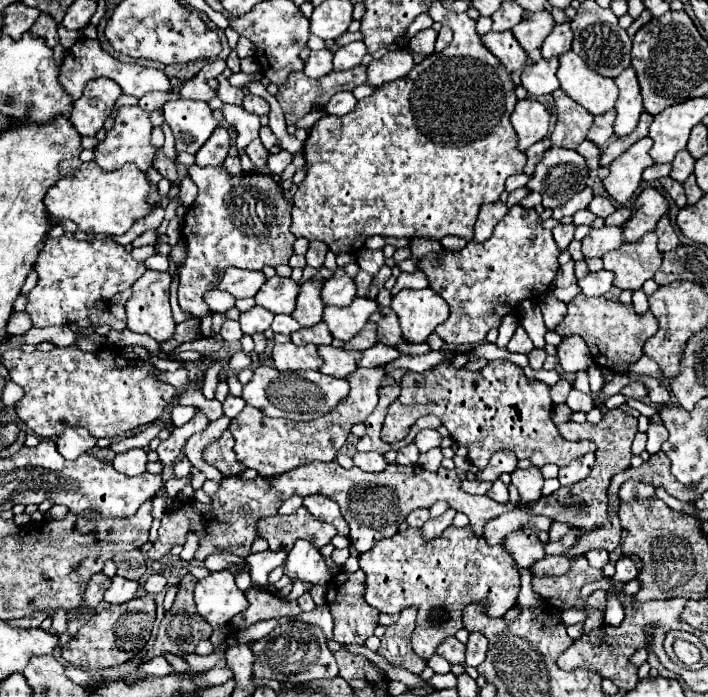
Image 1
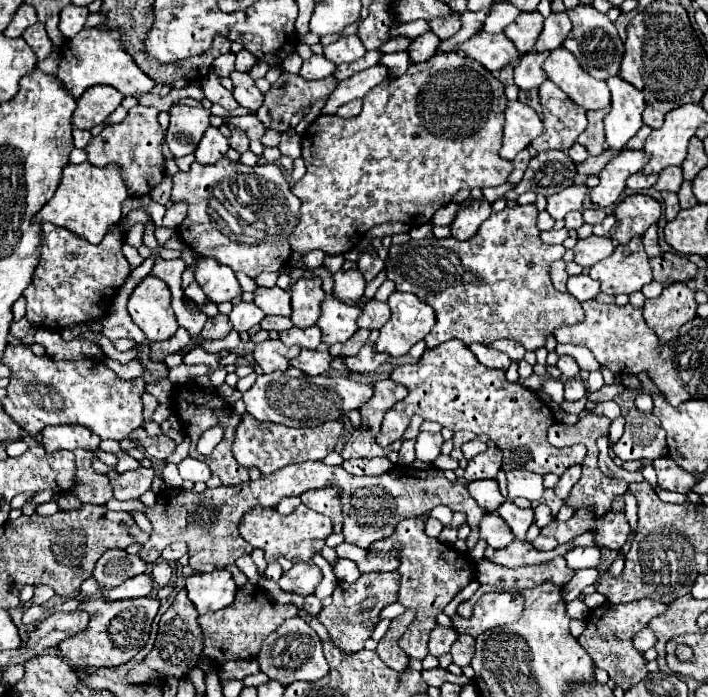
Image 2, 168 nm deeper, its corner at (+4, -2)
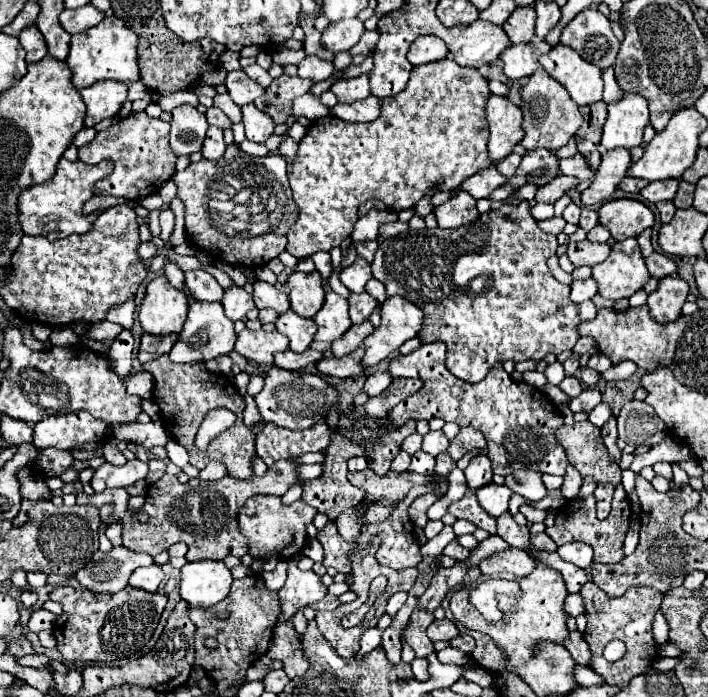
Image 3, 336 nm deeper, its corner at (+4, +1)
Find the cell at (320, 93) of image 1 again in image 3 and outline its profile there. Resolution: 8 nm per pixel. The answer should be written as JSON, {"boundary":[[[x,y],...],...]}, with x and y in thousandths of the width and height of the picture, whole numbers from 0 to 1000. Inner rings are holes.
{"boundary":[[[395,108],[381,119],[376,133],[362,142],[359,148],[364,156],[379,162],[390,179],[404,176],[407,165],[412,162],[412,145],[429,133],[435,133],[441,125],[438,113],[427,110],[410,110],[410,108]]]}

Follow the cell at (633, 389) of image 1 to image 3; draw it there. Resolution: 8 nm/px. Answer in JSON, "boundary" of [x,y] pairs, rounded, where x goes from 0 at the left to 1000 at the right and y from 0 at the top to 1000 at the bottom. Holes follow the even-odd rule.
{"boundary":[[[825,558],[816,570],[805,572],[802,584],[805,584],[811,593],[816,593],[816,590],[833,593],[833,590],[847,578],[847,575],[850,575],[850,567],[847,567],[845,558]]]}

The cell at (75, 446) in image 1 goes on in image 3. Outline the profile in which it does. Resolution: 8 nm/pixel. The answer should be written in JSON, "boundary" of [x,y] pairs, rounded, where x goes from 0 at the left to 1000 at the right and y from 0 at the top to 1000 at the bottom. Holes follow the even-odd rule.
{"boundary":[[[124,590],[62,598],[48,610],[48,641],[56,647],[68,641],[105,644],[119,636],[147,636],[150,630],[153,610]]]}

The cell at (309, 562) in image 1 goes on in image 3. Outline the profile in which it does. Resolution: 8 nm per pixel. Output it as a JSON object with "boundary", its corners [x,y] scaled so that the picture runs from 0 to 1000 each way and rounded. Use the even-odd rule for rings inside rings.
{"boundary":[[[428,796],[407,805],[407,831],[401,842],[393,848],[395,854],[395,882],[393,891],[410,891],[424,871],[432,871],[444,862],[452,862],[460,854],[460,845],[452,836],[452,828],[444,819],[424,819],[421,808]]]}

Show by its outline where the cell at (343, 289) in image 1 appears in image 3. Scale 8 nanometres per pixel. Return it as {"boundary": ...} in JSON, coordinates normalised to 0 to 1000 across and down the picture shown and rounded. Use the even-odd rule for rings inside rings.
{"boundary":[[[506,369],[494,383],[489,383],[483,392],[480,392],[480,403],[497,418],[497,420],[511,420],[514,418],[514,409],[525,400],[525,389],[523,389],[523,380],[517,372]]]}

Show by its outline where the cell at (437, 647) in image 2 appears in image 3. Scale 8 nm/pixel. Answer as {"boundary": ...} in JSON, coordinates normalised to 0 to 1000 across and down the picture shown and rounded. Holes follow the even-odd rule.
{"boundary":[[[613,888],[610,897],[605,900],[605,914],[610,920],[636,920],[644,911],[647,911],[647,902],[644,902],[644,897],[636,888],[624,888],[624,891]]]}

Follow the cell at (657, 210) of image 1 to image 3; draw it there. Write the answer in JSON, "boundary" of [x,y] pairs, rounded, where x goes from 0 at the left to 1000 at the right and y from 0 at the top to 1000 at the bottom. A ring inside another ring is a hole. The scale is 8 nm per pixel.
{"boundary":[[[870,286],[845,300],[845,317],[862,331],[867,346],[898,340],[907,329],[924,323],[924,306],[904,288]]]}

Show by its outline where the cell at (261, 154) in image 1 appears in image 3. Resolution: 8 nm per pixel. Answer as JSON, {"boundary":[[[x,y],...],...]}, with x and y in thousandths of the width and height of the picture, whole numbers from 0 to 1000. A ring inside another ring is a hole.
{"boundary":[[[297,154],[297,156],[291,159],[291,171],[294,171],[297,179],[305,179],[305,182],[311,182],[311,185],[322,185],[322,182],[328,182],[325,171],[322,171],[308,154]]]}

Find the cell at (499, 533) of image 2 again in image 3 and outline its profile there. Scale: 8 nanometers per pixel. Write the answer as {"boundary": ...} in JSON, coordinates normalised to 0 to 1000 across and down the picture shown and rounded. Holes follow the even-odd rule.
{"boundary":[[[661,704],[653,716],[641,719],[641,722],[633,727],[633,733],[636,733],[638,739],[644,739],[647,745],[658,745],[658,747],[675,753],[678,759],[686,759],[689,765],[701,768],[701,745],[692,742],[692,739],[678,727],[669,704]]]}

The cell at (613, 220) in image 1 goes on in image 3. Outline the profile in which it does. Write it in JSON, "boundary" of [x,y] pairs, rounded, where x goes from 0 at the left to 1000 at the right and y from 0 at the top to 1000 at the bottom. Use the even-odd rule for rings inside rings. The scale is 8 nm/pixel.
{"boundary":[[[842,323],[836,331],[831,331],[828,343],[839,346],[839,349],[859,349],[862,346],[862,334],[850,323]]]}

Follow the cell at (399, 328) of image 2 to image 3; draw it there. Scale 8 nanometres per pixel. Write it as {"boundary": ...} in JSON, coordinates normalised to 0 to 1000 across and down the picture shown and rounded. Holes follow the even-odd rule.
{"boundary":[[[559,423],[554,429],[545,429],[540,435],[540,463],[528,472],[525,481],[514,486],[514,527],[528,527],[540,515],[545,515],[551,506],[562,504],[562,498],[588,484],[596,463],[593,443],[579,435],[576,429]]]}

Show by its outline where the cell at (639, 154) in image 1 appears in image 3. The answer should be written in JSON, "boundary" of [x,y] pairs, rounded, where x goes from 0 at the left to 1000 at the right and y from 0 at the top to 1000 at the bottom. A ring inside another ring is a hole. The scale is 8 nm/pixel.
{"boundary":[[[864,214],[850,222],[850,234],[836,257],[836,265],[822,274],[822,291],[828,297],[845,297],[856,288],[862,288],[864,277],[870,274],[873,263],[884,254],[884,245],[890,240],[893,228],[890,220],[881,214]]]}

